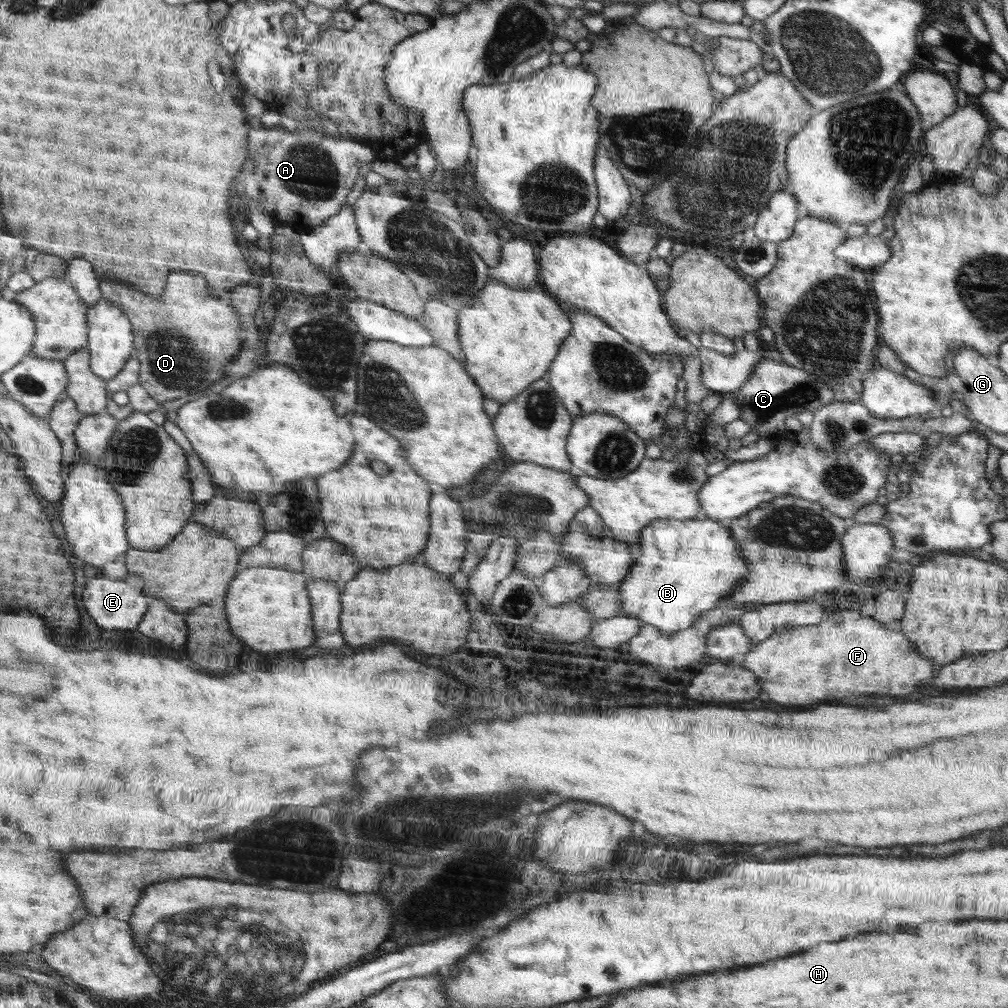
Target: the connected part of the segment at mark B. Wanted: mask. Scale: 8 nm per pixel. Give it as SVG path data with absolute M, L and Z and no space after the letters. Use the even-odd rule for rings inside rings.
M690 518L688 520L656 520L646 525L642 530L643 555L633 562L628 576L621 581L620 603L621 613L632 618L638 618L644 625L660 629L660 633L670 636L680 630L693 626L706 610L714 610L719 603L738 590L737 584L745 577L747 566L742 558L741 546L729 529L727 521L711 518Z

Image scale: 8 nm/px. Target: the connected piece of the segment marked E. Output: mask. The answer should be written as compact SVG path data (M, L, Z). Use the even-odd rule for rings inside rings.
M112 571L101 572L98 576L88 582L88 586L82 594L82 602L84 602L90 618L100 628L106 628L106 630L132 630L132 628L136 628L148 610L148 598L142 594L144 590L130 586L128 582L122 582L122 580L110 580L116 576L116 574L112 574Z

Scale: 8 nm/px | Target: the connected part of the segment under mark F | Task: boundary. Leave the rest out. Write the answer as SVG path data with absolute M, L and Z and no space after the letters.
M844 610L818 625L800 626L773 634L744 656L742 666L758 674L762 690L778 704L832 702L862 694L910 694L914 686L932 676L932 662L910 648L900 632L888 630L872 617Z

